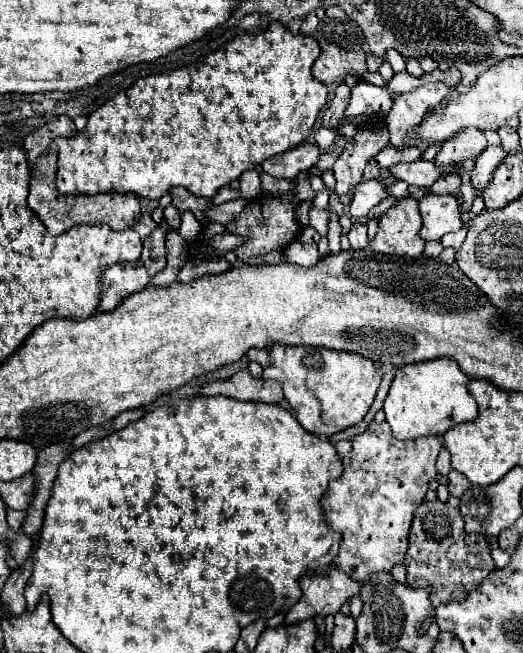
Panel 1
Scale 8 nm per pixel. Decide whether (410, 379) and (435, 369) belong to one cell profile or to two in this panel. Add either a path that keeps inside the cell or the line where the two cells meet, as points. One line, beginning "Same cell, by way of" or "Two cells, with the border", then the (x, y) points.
Same cell, by way of (414, 380)

